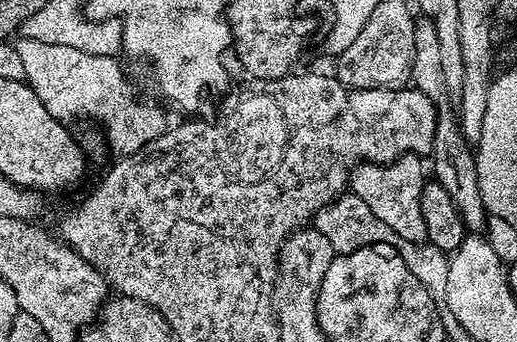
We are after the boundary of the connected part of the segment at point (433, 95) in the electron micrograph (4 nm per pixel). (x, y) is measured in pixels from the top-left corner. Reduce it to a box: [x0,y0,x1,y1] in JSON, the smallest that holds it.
[409,16,489,233]

